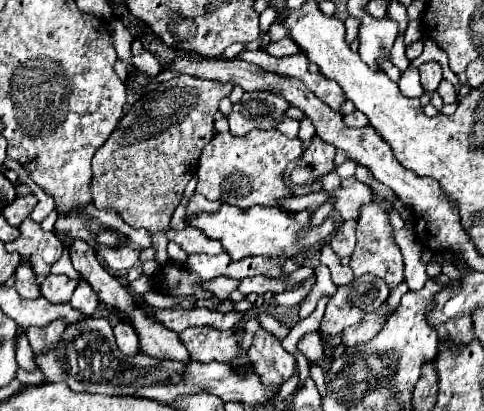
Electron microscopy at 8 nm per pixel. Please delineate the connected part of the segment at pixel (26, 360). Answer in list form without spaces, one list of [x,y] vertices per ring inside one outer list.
[[[18,328],[18,334],[20,342],[16,342],[16,360],[18,360],[18,366],[28,370],[28,372],[34,372],[36,370],[36,362],[34,362],[34,354],[32,354],[32,348],[28,344],[28,338],[26,338],[26,330],[20,330]]]

